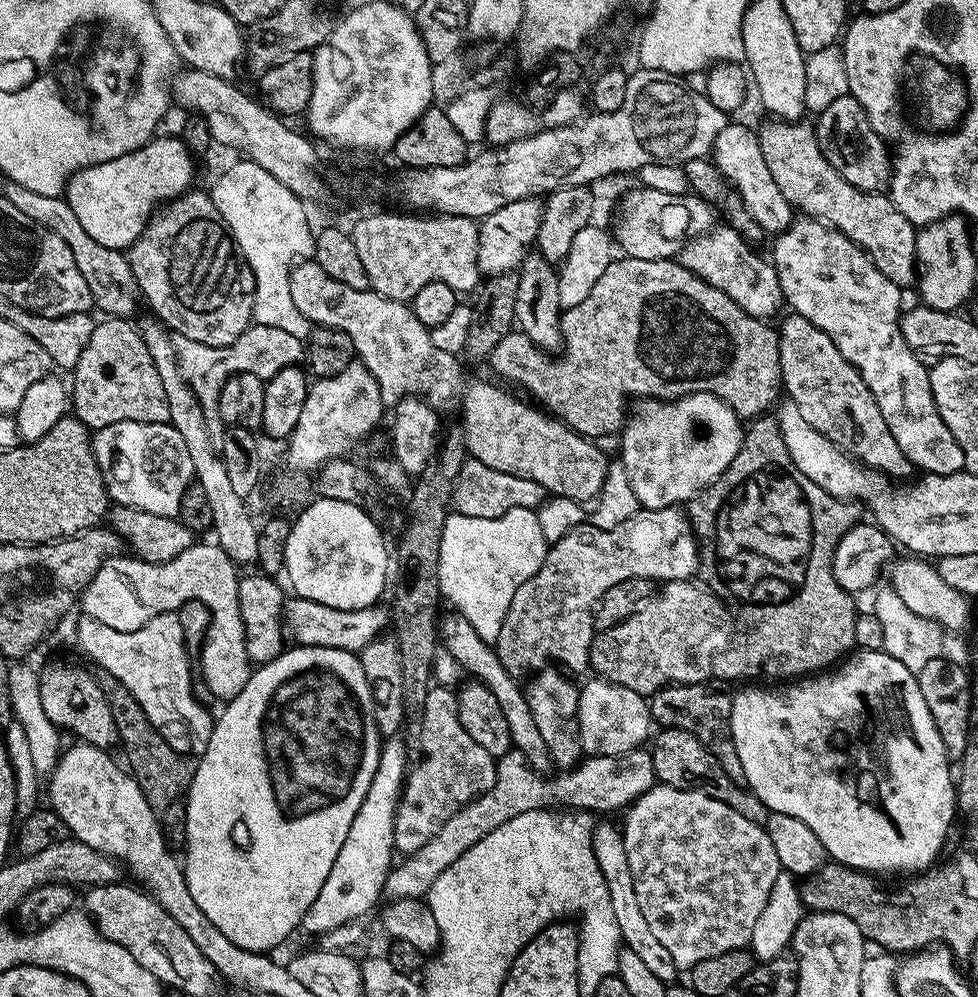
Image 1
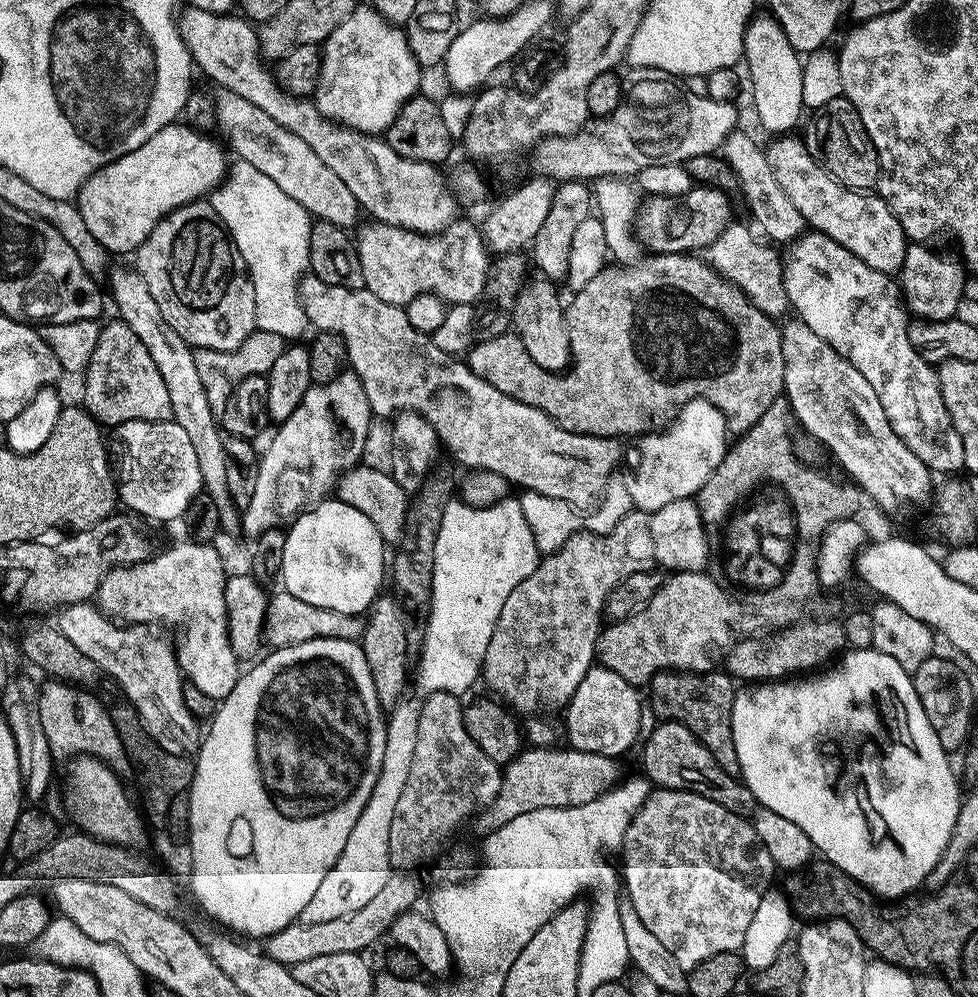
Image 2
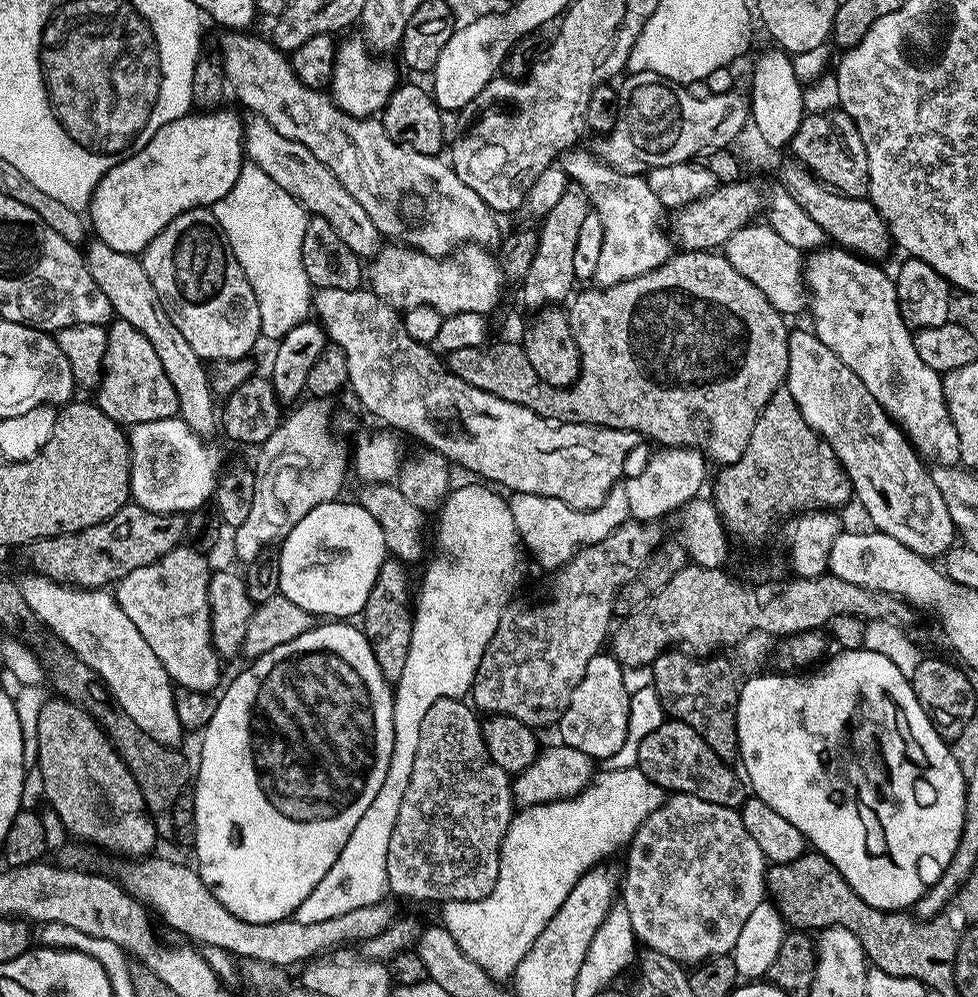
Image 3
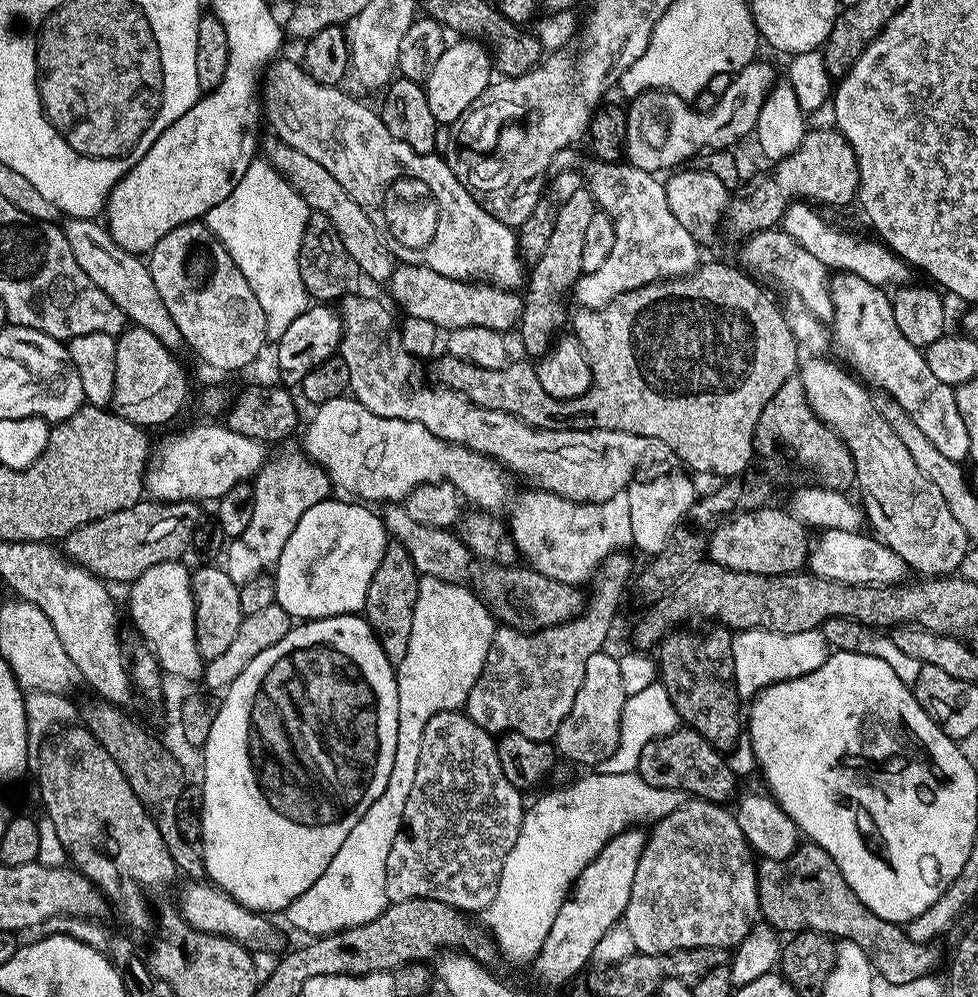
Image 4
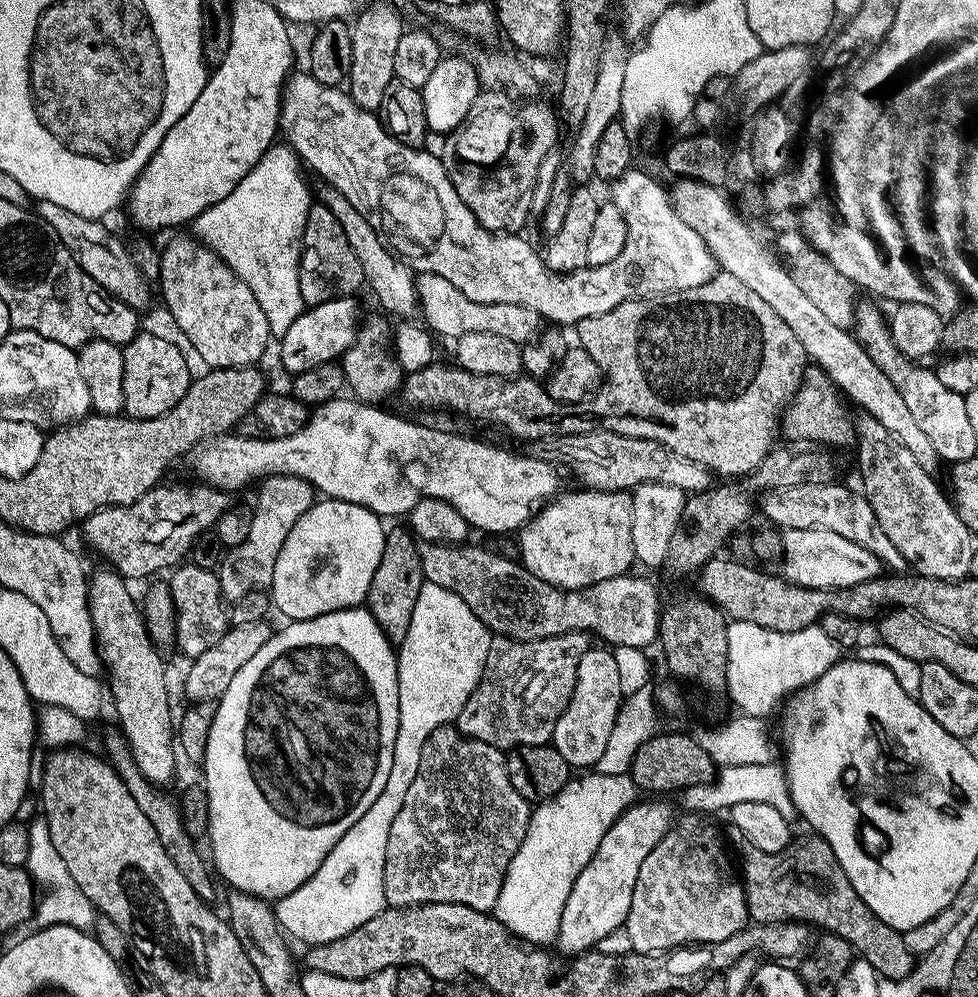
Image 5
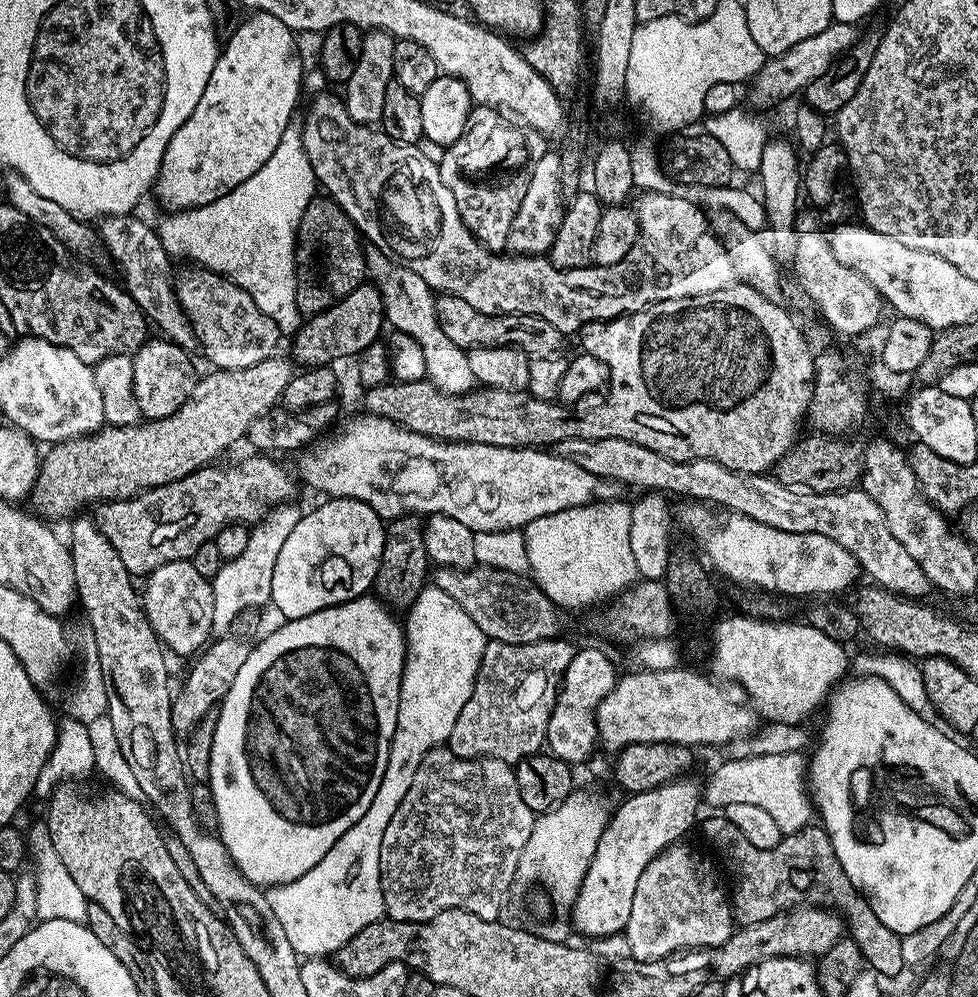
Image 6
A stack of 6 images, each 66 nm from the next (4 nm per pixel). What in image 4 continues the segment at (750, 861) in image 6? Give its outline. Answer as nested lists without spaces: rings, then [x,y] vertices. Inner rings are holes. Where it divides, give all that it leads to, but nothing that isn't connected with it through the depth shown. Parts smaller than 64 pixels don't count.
[[[811,842],[797,847],[790,858],[759,861],[756,869],[759,915],[780,934],[822,932],[833,937],[836,932],[836,908],[840,908],[840,892],[844,892],[842,870],[826,850]]]

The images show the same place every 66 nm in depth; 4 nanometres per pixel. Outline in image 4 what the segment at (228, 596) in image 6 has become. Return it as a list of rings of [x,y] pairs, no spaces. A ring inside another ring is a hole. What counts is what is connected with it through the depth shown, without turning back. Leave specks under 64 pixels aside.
[[[303,451],[280,452],[277,456],[275,453],[254,477],[254,515],[250,518],[250,526],[246,526],[240,536],[227,541],[222,567],[228,577],[237,586],[241,586],[275,566],[302,514],[306,514],[310,506],[329,499],[328,488],[330,489],[328,475],[319,464],[308,459]]]

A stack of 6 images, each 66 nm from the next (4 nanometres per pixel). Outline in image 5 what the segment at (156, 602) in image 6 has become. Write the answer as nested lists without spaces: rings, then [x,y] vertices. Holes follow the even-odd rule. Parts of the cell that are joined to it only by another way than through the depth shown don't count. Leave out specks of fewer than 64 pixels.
[[[184,562],[172,574],[170,591],[176,607],[174,644],[175,647],[180,647],[188,658],[194,658],[198,654],[210,650],[210,646],[214,646],[214,642],[218,642],[218,638],[222,638],[222,634],[228,631],[230,627],[229,609],[226,607],[224,592],[220,588],[219,575],[213,569]]]

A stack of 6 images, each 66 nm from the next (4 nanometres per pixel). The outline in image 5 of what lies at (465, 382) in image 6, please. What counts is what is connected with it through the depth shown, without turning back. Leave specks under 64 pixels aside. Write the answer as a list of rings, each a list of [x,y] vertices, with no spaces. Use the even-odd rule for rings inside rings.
[[[325,187],[323,191],[322,203],[330,210],[330,214],[334,214],[334,218],[338,218],[338,222],[342,222],[342,230],[346,230],[346,242],[350,242],[350,250],[354,250],[358,262],[362,262],[366,288],[376,295],[377,302],[385,308],[383,311],[389,317],[415,317],[412,315],[417,315],[418,301],[416,276],[412,269],[395,252],[388,251],[385,244],[378,238],[374,226],[370,226],[370,222],[366,222],[366,218],[362,218],[362,214],[358,214],[358,210],[354,210],[354,206],[350,206],[350,202],[346,202],[346,198],[342,194],[338,194],[336,188]]]

